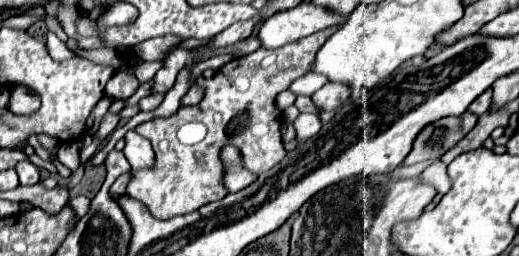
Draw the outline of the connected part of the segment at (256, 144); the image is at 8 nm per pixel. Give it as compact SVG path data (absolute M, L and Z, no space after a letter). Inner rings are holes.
M330 26L316 34L306 36L304 40L290 42L276 50L258 48L256 52L234 58L222 66L210 80L198 76L194 84L204 88L204 98L194 106L180 106L176 114L168 118L154 118L144 124L138 124L134 130L152 142L156 152L156 164L150 170L132 172L132 180L126 188L126 194L144 202L148 210L160 218L168 220L180 214L198 210L200 206L220 200L226 196L226 190L220 182L222 164L218 152L226 144L234 144L244 154L244 164L250 172L262 174L274 168L288 154L280 136L280 112L274 106L278 92L286 90L296 78L304 76L310 70L310 64L326 42L340 26ZM196 152L202 152L206 158L194 158Z

